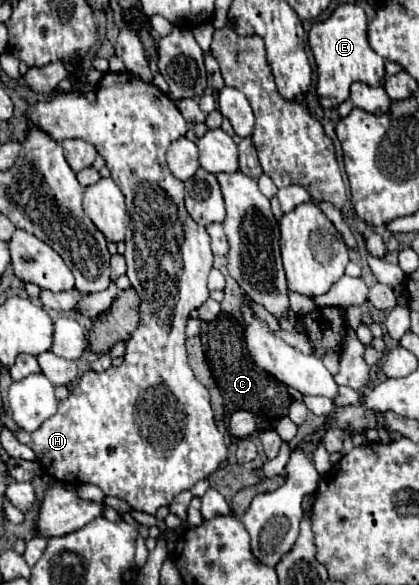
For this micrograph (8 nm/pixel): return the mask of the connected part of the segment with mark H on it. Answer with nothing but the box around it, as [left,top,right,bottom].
[16,73,228,515]

